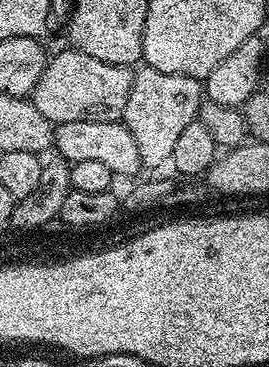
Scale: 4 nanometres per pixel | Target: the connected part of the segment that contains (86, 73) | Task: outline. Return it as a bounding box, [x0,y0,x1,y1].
[32,49,134,124]

